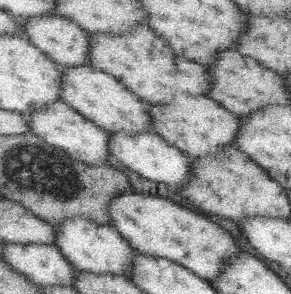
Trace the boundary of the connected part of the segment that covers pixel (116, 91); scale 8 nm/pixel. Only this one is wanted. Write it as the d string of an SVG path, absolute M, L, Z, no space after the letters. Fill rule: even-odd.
M63 67L63 100L81 112L88 120L94 121L109 132L149 132L153 126L151 103L131 91L121 79L112 73L100 71L96 67Z

